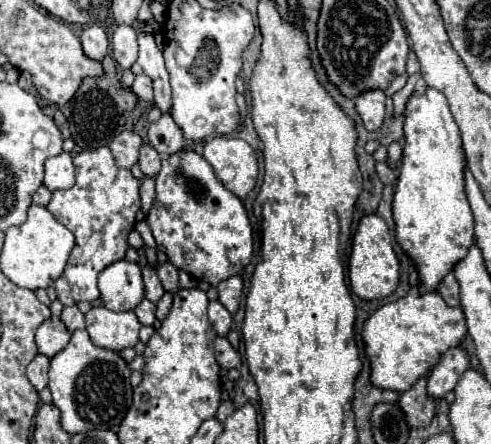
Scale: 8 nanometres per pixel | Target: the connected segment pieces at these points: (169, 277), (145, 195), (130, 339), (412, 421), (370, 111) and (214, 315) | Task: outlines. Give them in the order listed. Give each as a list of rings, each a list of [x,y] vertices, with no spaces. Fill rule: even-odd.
[[[166,261],[166,263],[158,265],[156,271],[158,271],[158,277],[162,281],[162,287],[170,293],[176,293],[178,291],[178,269],[170,261]]]
[[[144,177],[140,186],[140,201],[141,210],[145,215],[149,213],[155,197],[155,180],[150,177]]]
[[[104,305],[92,307],[86,313],[86,331],[94,345],[122,351],[126,347],[134,347],[138,343],[140,321],[134,317],[134,311],[114,313]]]
[[[428,375],[420,377],[412,389],[404,391],[400,397],[400,407],[410,427],[426,427],[434,417],[434,399],[426,391],[426,381]]]
[[[370,89],[366,93],[360,93],[356,97],[356,111],[360,113],[362,121],[364,121],[364,127],[368,131],[378,131],[382,121],[384,121],[384,115],[386,115],[386,109],[384,109],[384,91],[382,89]]]
[[[210,301],[208,305],[208,317],[218,335],[226,335],[232,325],[232,315],[226,311],[226,307],[220,301]]]

